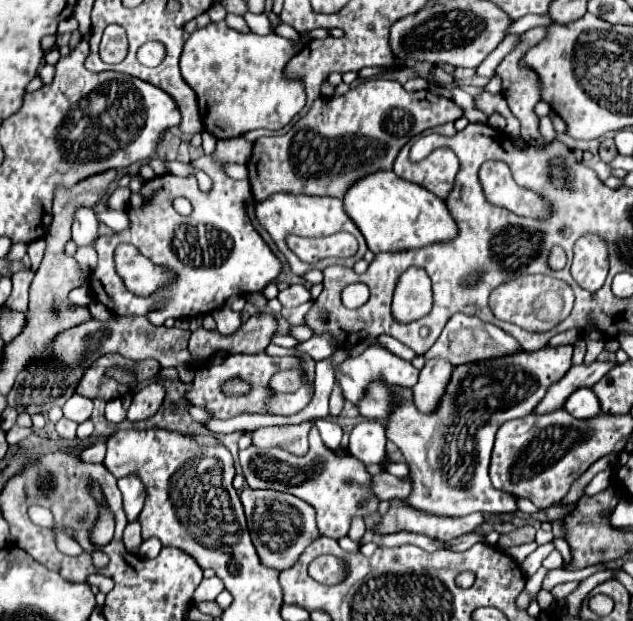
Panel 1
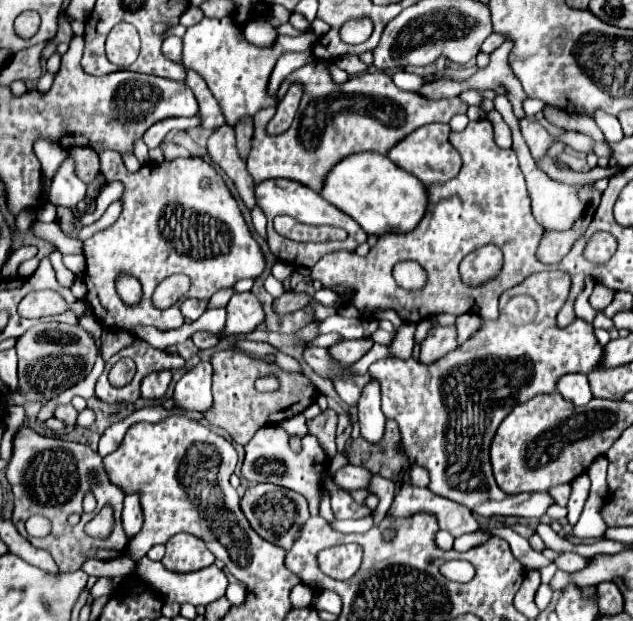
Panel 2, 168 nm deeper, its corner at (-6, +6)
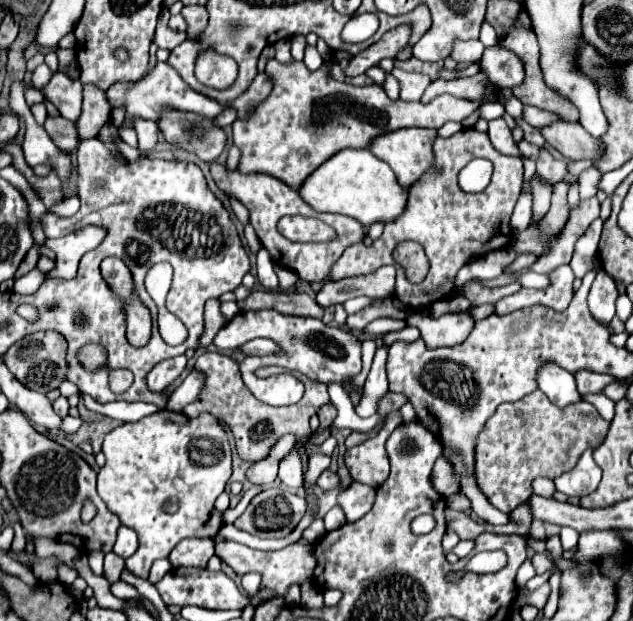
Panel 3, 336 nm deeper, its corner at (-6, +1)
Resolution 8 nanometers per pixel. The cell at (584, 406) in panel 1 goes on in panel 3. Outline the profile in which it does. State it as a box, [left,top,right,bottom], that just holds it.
[538,364,582,406]

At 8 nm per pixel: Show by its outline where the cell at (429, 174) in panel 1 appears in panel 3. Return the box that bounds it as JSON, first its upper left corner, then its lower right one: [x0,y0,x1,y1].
[370,128,438,188]

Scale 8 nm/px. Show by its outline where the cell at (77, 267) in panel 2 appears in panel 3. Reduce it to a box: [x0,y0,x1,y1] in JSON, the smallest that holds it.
[14,266,48,294]

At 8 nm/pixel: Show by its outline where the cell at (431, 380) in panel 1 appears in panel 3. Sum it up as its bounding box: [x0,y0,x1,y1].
[406,312,474,348]

